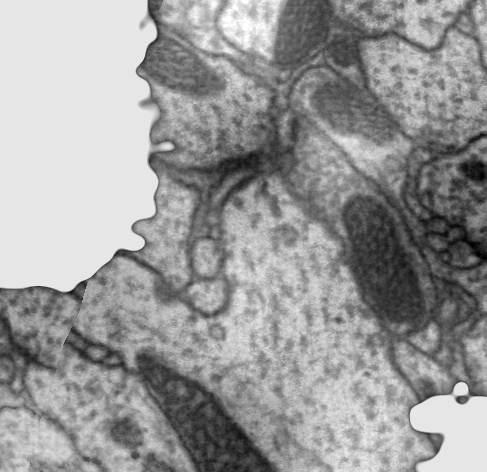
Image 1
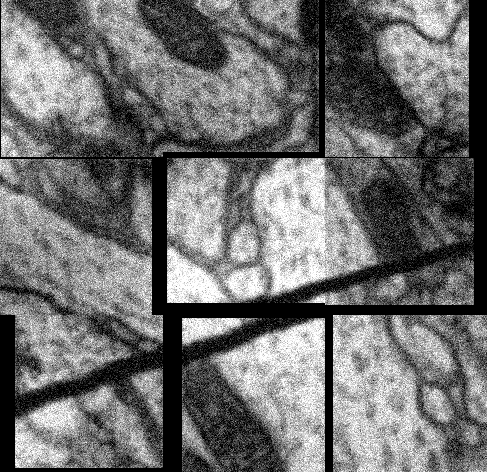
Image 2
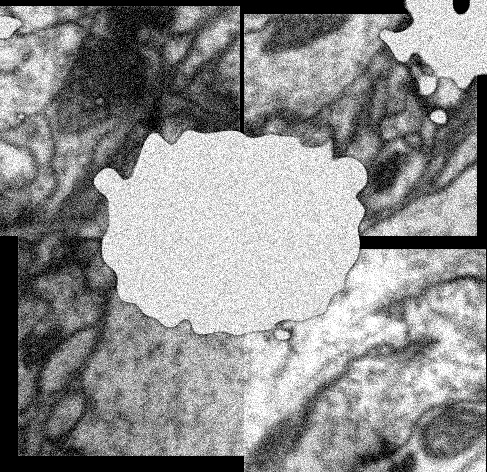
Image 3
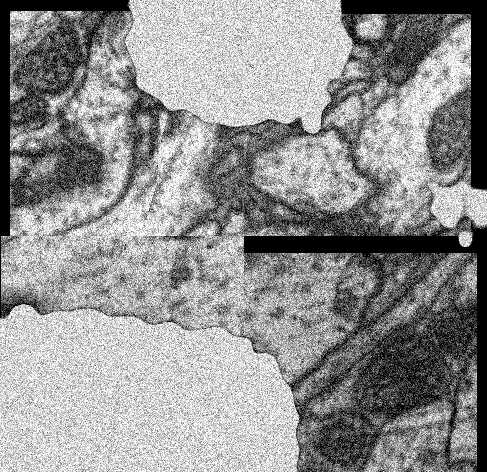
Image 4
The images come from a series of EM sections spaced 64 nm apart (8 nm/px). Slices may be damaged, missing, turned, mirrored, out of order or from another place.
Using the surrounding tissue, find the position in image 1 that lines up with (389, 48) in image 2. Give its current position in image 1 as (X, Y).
(377, 60)

